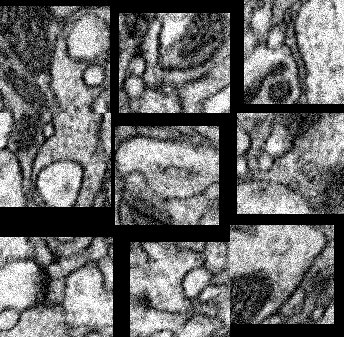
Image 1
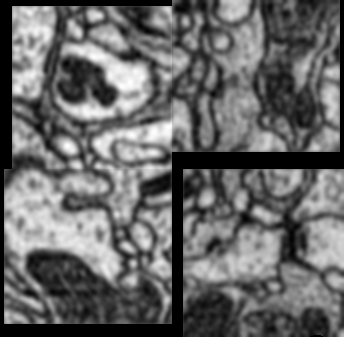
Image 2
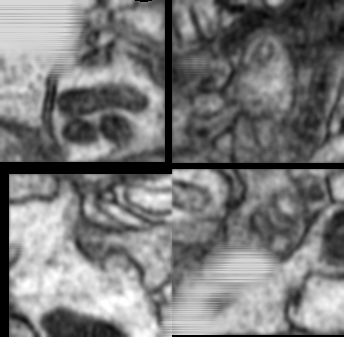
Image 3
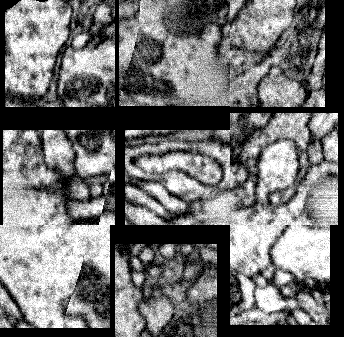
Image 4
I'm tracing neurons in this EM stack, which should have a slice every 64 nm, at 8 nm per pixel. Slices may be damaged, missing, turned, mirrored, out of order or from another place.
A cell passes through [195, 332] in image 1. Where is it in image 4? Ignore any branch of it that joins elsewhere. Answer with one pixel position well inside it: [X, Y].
[158, 311]

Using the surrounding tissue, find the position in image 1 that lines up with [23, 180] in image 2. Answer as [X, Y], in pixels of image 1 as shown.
[306, 202]

